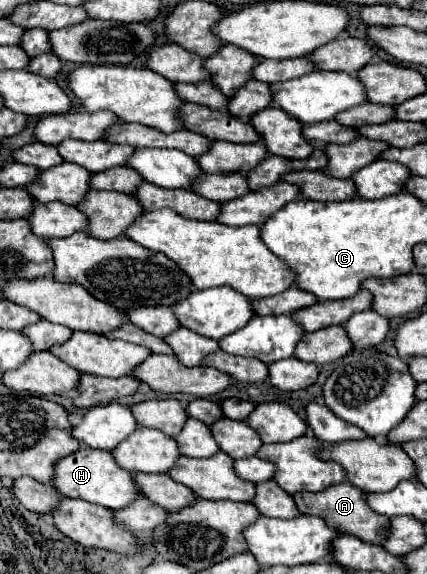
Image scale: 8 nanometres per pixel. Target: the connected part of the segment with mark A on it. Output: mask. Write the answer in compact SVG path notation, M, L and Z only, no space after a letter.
M345 481L339 485L331 485L325 491L319 493L297 493L295 503L299 507L299 511L303 515L315 515L325 519L329 525L337 527L343 533L355 535L367 543L377 543L381 545L387 539L387 529L389 529L389 519L385 519L383 515L377 515L367 503L365 503L365 495L363 491L359 491L359 487L355 487L353 483Z

